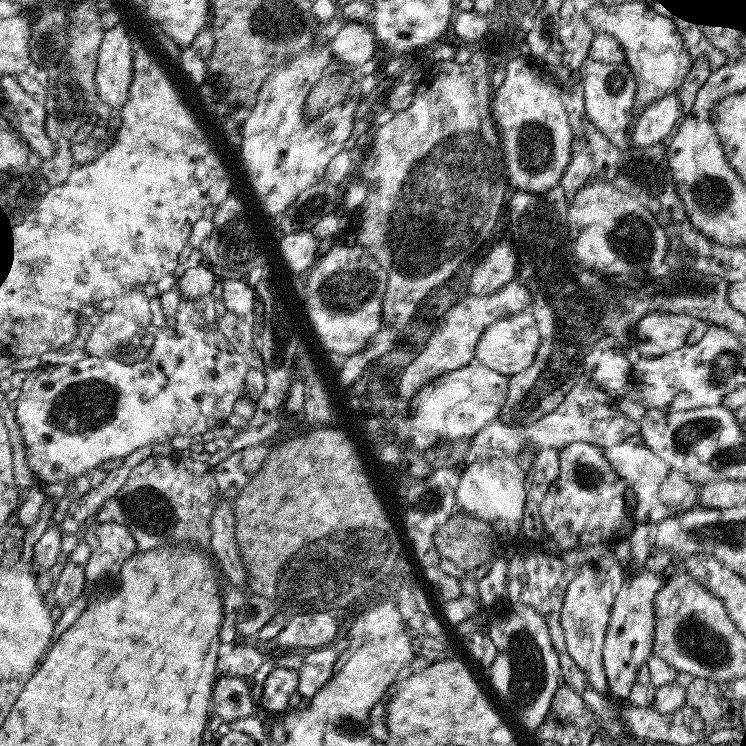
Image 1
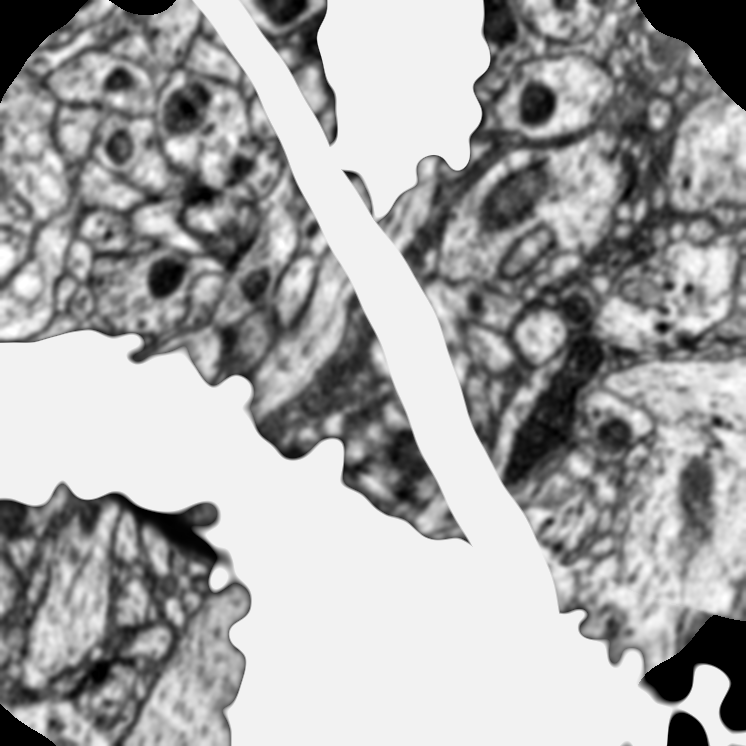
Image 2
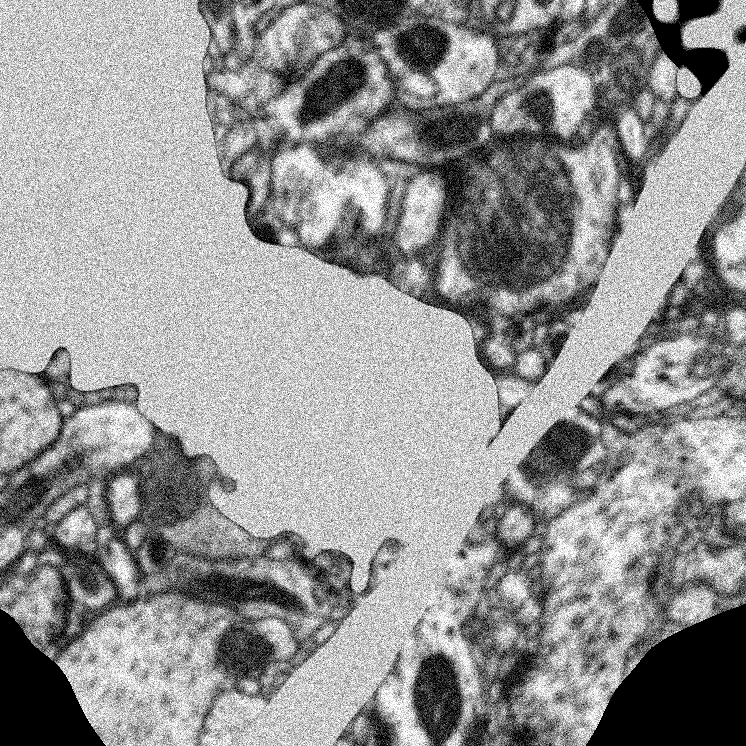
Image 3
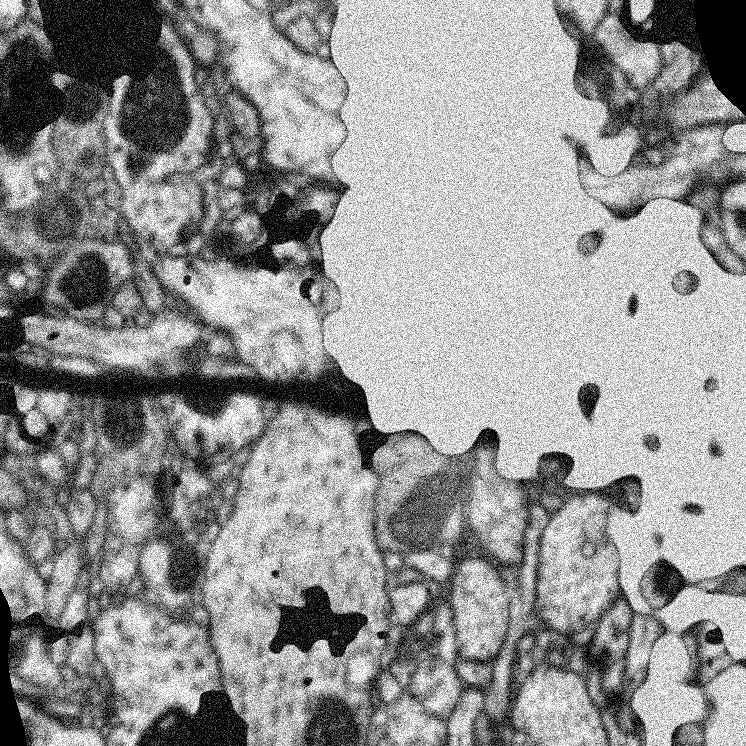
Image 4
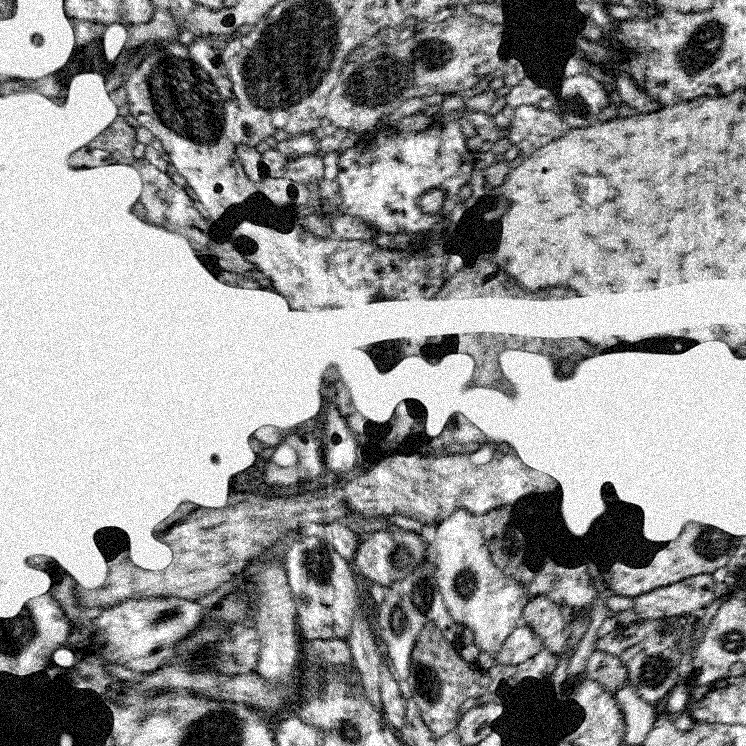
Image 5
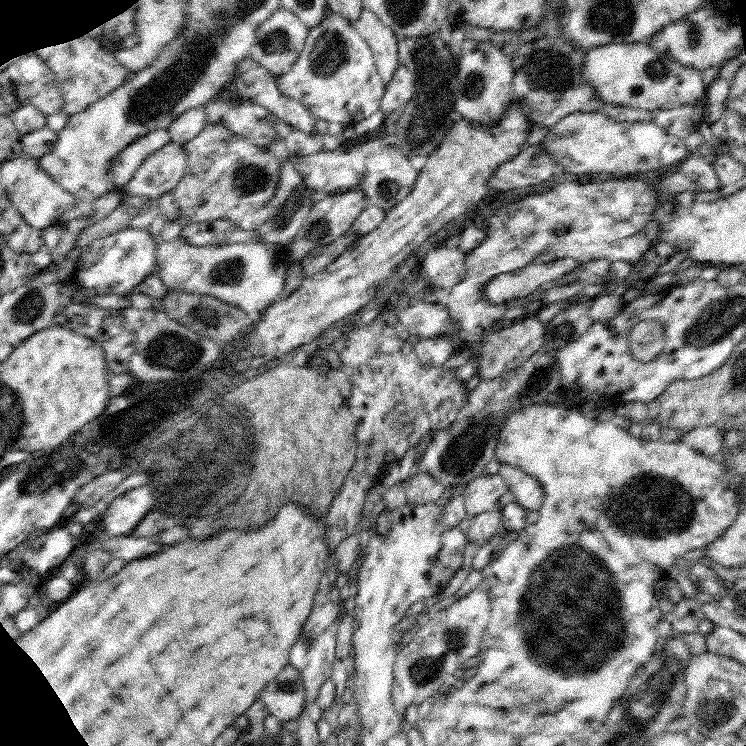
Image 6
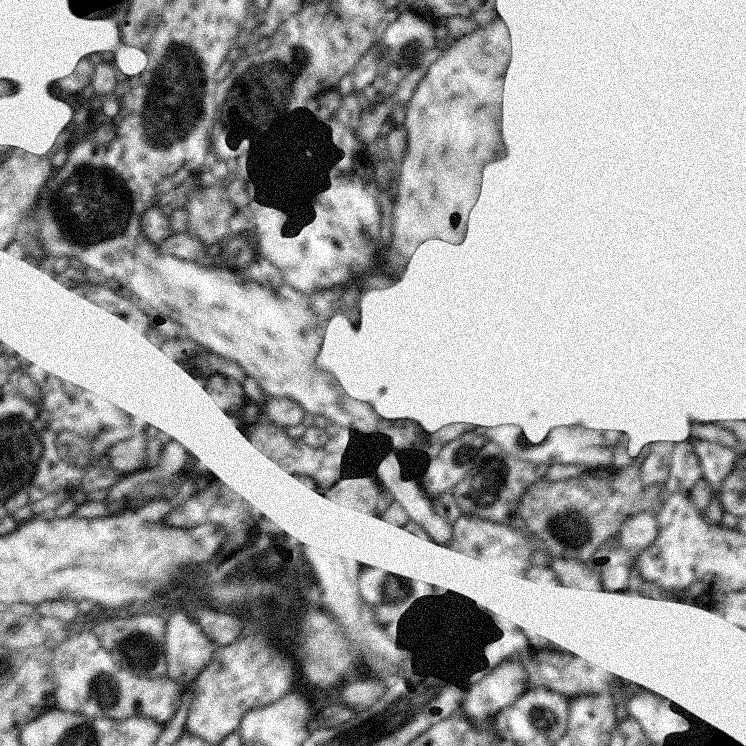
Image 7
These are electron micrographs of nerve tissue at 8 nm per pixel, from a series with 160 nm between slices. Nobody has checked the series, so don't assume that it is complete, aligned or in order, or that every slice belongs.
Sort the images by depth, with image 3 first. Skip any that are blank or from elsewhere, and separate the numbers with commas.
3, 1, 2, 6, 5, 7, 4

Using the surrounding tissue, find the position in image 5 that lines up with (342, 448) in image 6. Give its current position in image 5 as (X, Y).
(459, 288)

